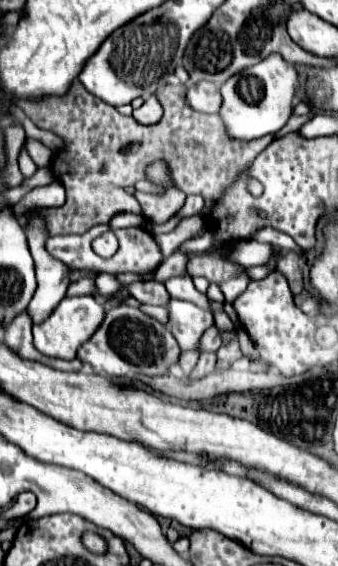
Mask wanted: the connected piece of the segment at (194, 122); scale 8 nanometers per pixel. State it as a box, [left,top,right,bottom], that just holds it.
[18,79,274,235]

